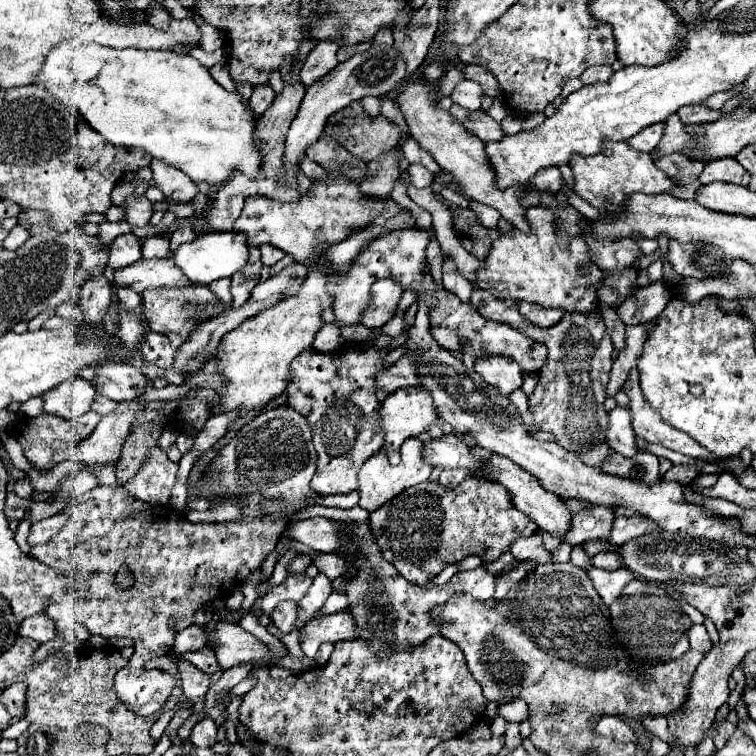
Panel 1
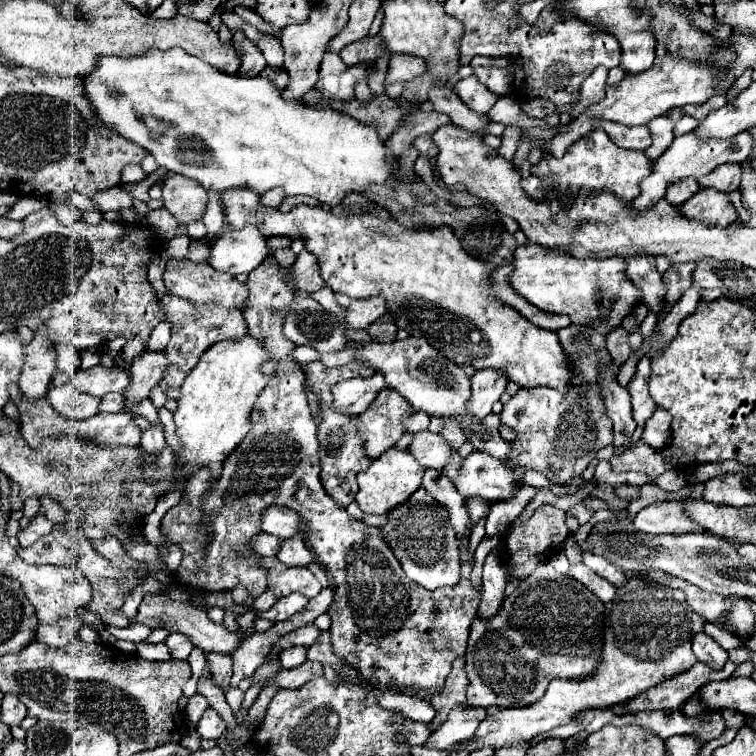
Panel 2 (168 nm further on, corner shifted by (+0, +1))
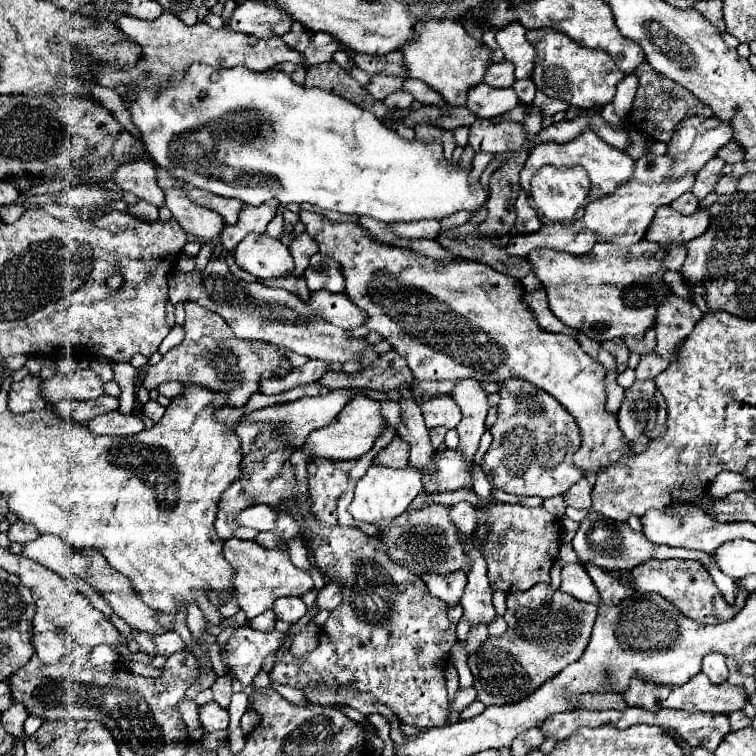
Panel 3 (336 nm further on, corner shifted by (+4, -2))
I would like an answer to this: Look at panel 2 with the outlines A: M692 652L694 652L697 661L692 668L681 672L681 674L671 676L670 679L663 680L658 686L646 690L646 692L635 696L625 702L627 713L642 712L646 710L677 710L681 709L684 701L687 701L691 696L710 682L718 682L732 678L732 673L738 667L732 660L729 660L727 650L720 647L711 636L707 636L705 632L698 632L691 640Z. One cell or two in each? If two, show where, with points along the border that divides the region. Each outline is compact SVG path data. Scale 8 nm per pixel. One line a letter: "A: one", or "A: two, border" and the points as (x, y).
A: two, border (728, 660), (720, 668), (710, 666), (703, 661), (697, 661)

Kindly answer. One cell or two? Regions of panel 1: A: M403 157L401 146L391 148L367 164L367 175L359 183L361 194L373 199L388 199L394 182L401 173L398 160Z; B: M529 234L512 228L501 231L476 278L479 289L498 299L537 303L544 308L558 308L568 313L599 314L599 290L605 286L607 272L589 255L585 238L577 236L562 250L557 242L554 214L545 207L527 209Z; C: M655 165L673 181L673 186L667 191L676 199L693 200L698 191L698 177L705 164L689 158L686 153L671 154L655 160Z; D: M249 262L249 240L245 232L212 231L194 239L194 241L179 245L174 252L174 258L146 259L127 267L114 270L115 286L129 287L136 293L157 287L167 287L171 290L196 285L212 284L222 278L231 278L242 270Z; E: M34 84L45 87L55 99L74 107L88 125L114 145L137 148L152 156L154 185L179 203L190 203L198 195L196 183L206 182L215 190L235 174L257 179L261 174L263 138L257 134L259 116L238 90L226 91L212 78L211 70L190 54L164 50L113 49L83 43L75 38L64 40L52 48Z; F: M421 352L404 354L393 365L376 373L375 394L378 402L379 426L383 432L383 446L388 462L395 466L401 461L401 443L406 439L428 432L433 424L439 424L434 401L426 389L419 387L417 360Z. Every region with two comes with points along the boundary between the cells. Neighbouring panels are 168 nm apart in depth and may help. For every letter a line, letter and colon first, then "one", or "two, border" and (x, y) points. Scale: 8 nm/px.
A: one
B: one
C: one
D: two, border (174, 258), (174, 263), (193, 283)
E: two, border (152, 160), (156, 158), (171, 166), (175, 166), (195, 183)
F: two, border (418, 386), (411, 385), (397, 388), (378, 403)

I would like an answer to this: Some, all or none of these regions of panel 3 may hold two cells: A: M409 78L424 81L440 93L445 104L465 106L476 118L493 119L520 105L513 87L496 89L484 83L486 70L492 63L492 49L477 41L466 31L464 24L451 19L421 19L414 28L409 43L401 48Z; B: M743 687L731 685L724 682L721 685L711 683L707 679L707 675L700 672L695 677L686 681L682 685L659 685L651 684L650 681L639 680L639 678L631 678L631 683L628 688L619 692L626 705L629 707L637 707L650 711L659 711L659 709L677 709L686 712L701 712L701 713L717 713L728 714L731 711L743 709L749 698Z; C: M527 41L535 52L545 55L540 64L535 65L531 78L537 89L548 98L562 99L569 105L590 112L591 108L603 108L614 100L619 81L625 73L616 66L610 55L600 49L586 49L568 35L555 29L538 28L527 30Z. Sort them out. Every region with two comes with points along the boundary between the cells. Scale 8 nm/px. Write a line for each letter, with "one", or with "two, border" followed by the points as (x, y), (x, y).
A: two, border (483, 82), (476, 83), (466, 93), (465, 105)
B: one
C: one

